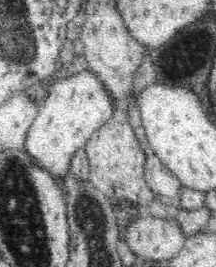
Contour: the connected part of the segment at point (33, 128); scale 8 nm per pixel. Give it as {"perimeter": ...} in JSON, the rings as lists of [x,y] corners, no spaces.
{"perimeter":[[[89,70],[48,86],[48,94],[26,132],[23,150],[52,176],[63,177],[70,169],[72,155],[115,113],[113,99],[97,75]]]}

